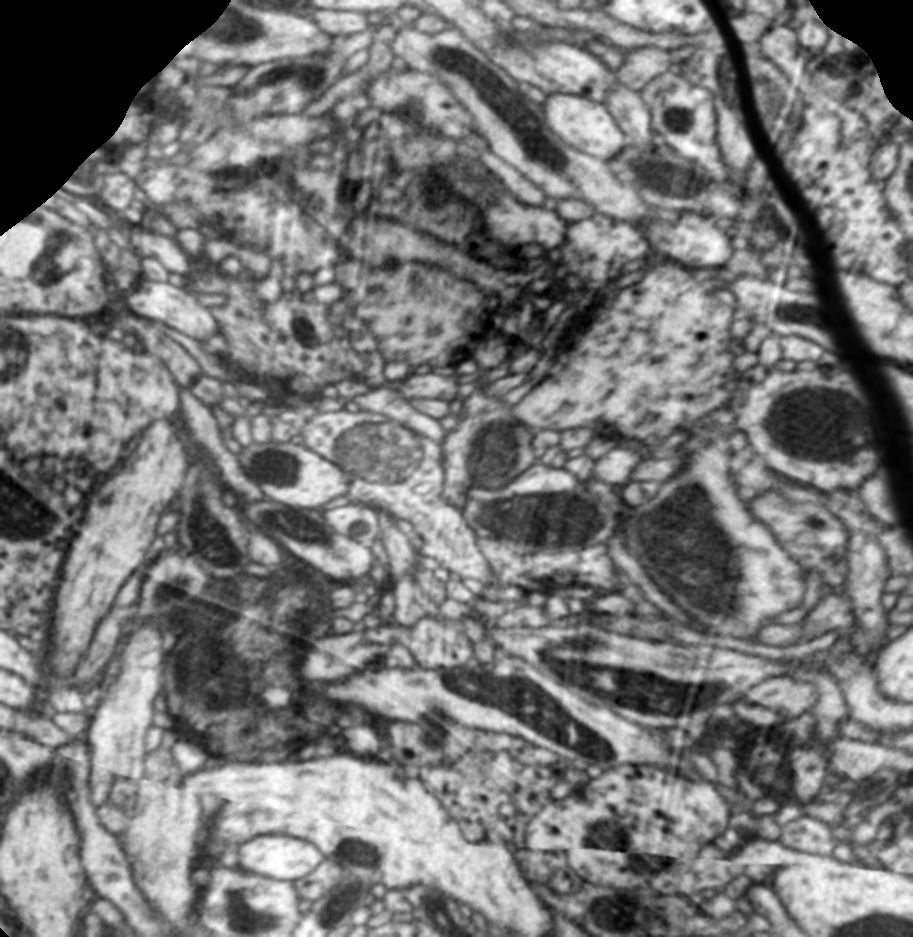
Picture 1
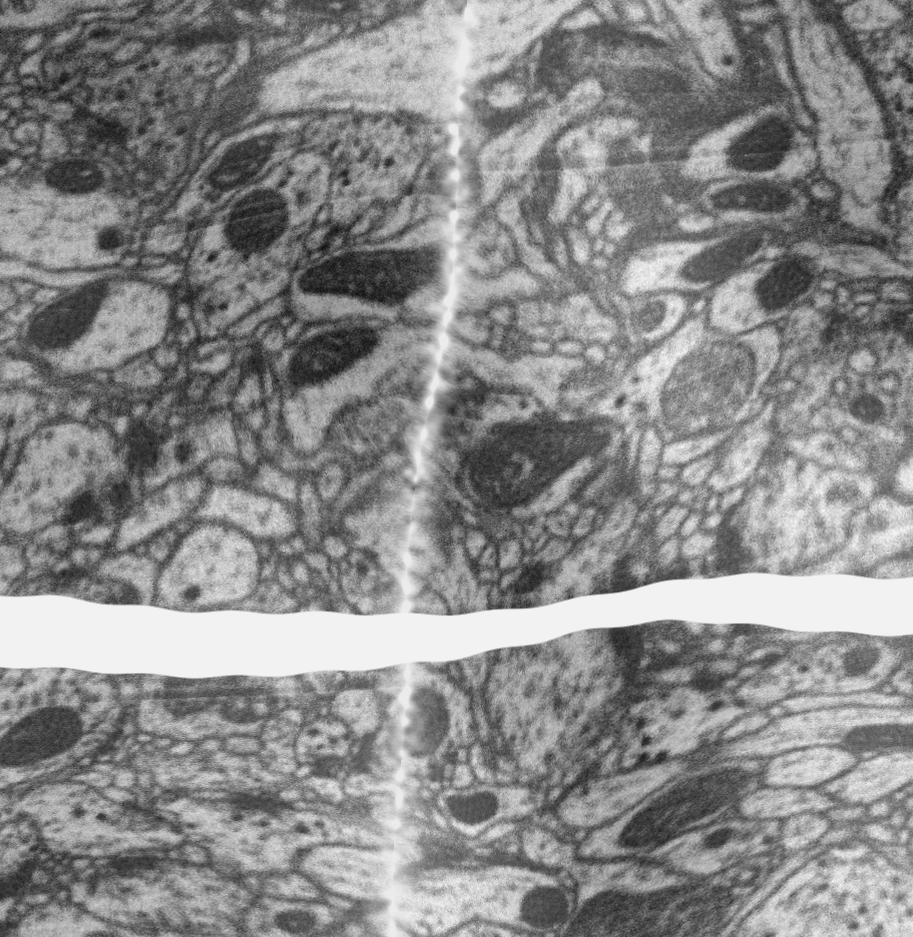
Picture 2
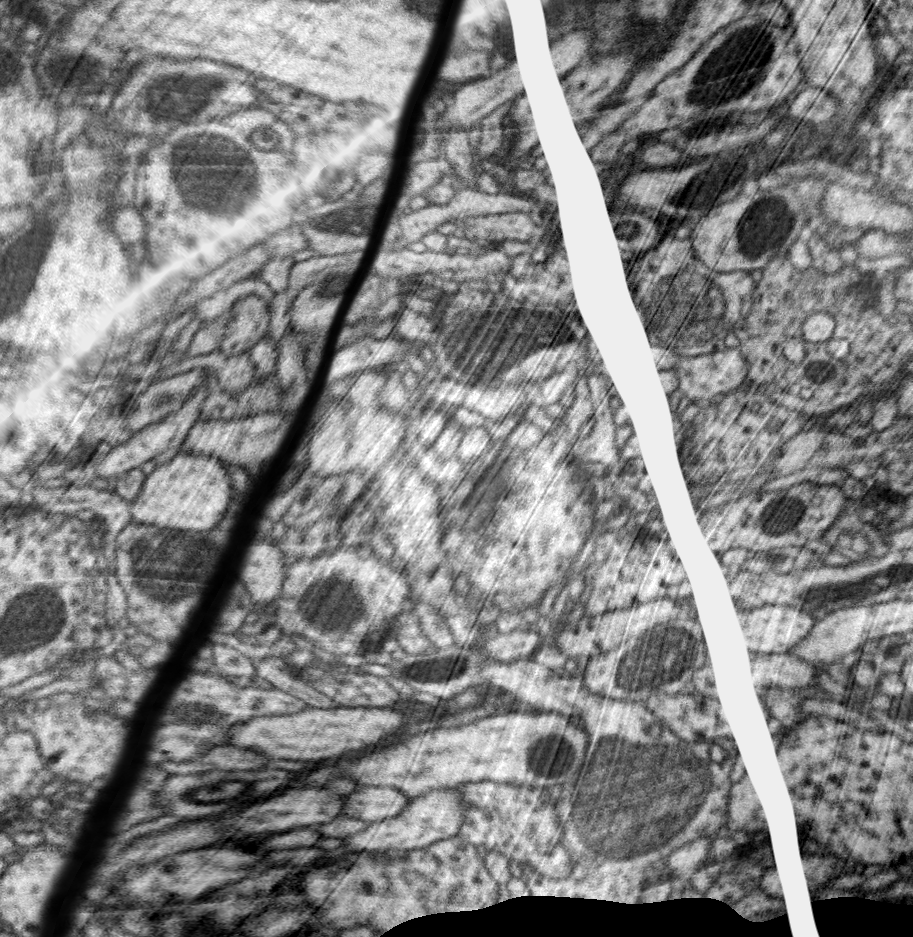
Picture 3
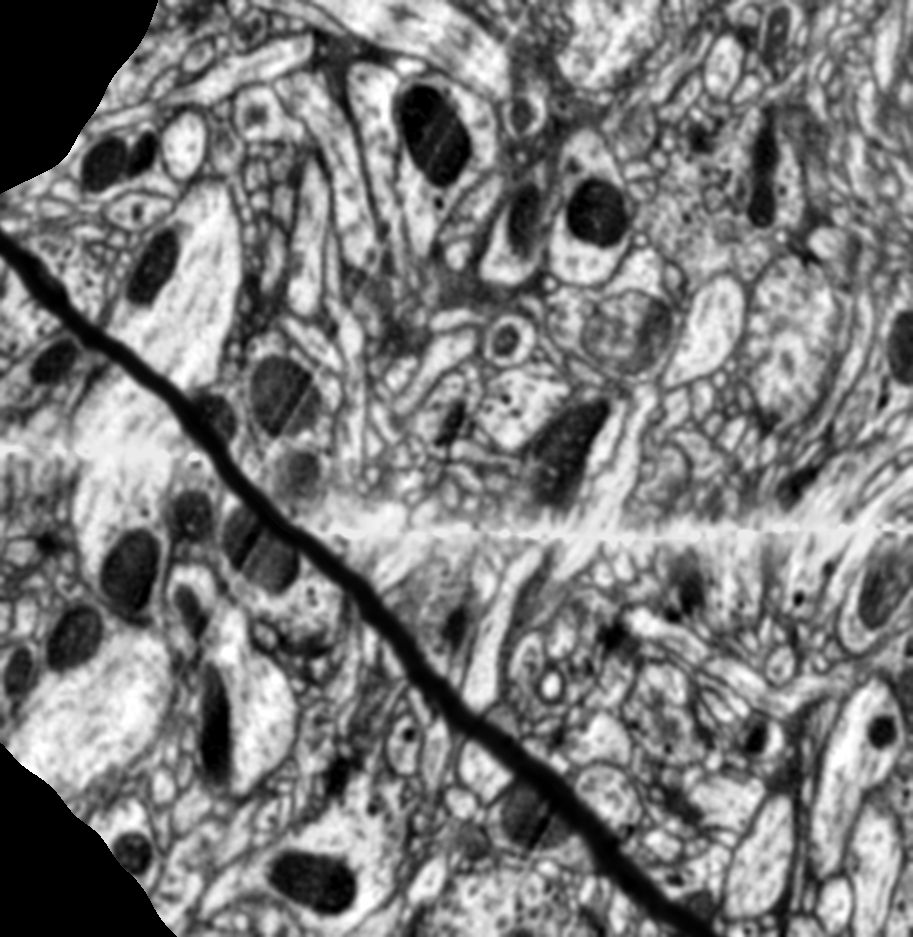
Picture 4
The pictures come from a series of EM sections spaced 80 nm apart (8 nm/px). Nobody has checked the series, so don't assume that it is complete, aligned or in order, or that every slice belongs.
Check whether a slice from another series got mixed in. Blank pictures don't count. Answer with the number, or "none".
none

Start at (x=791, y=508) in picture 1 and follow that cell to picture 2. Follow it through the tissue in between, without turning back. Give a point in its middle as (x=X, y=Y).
(x=369, y=591)

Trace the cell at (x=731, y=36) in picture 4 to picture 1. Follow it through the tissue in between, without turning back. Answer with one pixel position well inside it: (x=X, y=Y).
(x=174, y=305)

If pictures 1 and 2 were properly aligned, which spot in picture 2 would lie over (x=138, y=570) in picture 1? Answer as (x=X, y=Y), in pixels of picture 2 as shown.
(x=813, y=147)

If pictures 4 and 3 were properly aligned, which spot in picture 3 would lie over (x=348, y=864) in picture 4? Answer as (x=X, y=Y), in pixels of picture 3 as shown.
(x=33, y=428)

